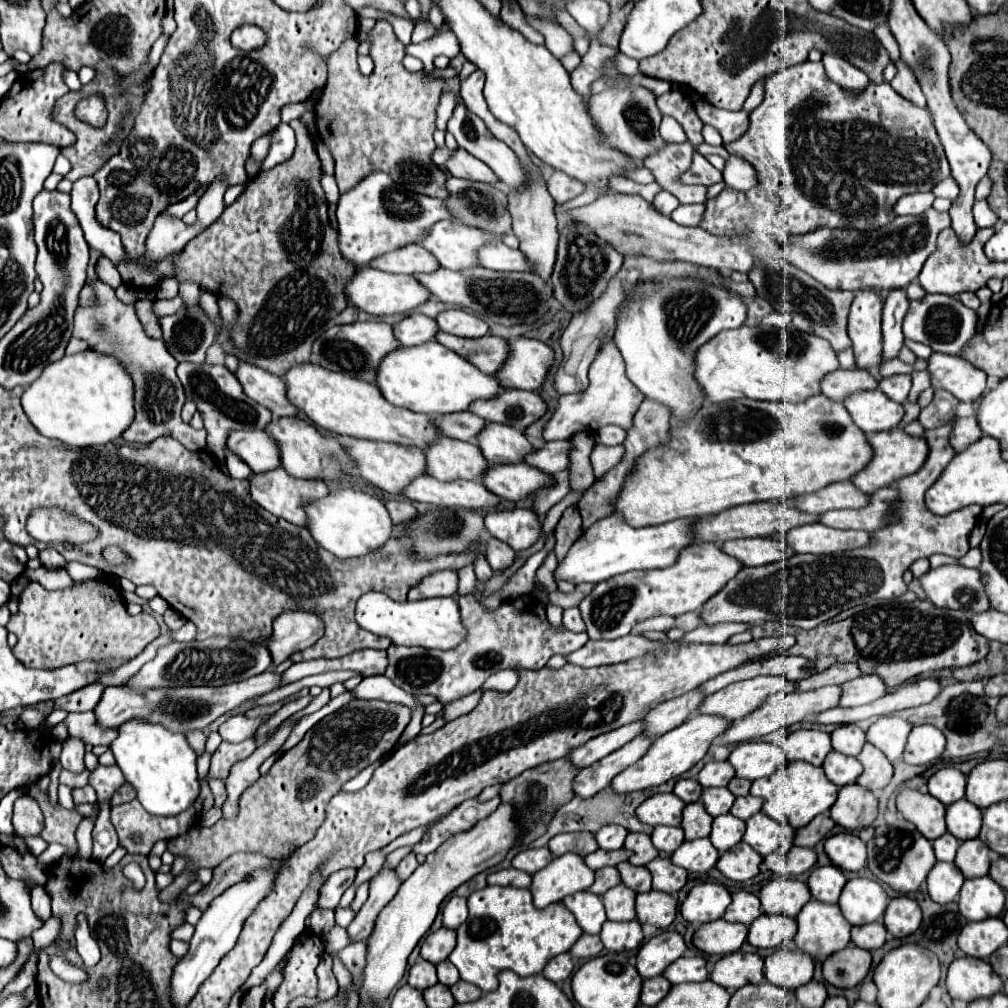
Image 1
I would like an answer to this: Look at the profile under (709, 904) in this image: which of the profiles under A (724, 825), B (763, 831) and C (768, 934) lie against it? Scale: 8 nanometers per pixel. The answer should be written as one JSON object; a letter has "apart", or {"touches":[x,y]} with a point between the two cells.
{"A":"apart","B":"apart","C":"apart"}

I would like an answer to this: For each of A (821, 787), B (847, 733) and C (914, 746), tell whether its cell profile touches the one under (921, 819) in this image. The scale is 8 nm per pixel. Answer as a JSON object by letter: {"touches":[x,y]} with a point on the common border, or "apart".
{"A":"apart","B":"apart","C":"apart"}

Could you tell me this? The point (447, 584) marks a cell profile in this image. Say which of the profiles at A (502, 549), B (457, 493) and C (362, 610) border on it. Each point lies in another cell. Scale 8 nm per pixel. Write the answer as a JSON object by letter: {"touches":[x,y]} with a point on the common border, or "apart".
{"A":"apart","B":"apart","C":{"touches":[431,597]}}

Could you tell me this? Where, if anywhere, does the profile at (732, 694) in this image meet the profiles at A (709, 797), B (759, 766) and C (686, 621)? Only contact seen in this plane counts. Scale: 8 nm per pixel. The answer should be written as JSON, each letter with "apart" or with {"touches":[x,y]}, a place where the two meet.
{"A":"apart","B":"apart","C":"apart"}

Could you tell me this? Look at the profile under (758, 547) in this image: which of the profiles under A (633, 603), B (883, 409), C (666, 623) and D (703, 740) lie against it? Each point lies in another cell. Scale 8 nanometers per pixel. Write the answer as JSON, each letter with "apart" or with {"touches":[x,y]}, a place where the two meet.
{"A":{"touches":[730,555]},"B":"apart","C":"apart","D":"apart"}

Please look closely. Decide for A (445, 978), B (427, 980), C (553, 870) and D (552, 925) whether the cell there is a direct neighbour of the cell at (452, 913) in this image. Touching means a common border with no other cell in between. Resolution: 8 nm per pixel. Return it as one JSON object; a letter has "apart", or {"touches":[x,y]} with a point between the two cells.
{"A":"apart","B":"apart","C":"apart","D":{"touches":[468,914]}}

